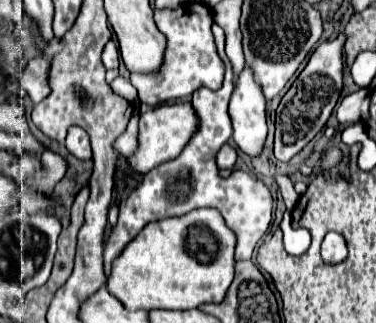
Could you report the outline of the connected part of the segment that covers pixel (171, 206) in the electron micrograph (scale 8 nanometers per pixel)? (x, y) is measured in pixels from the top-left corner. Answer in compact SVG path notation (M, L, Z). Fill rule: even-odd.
M213 25L213 35L215 35L215 45L217 53L225 63L225 79L221 89L211 91L211 89L197 89L193 93L193 107L201 119L197 133L191 137L189 145L185 151L167 163L161 163L159 167L151 169L149 173L143 175L143 181L139 187L135 187L127 199L119 203L119 223L113 229L109 237L109 245L105 247L105 273L109 277L111 263L119 257L121 249L133 241L133 237L151 221L163 219L163 217L181 217L193 209L199 207L215 207L221 211L225 217L225 223L237 233L237 249L235 249L235 259L251 259L257 243L261 237L267 233L271 225L271 213L273 213L273 197L271 191L265 183L253 177L243 177L243 181L225 181L217 175L217 165L215 165L215 153L227 139L231 137L231 119L227 113L229 97L233 93L233 73L231 65L227 61L227 55L223 51L225 45L225 35L219 25Z

